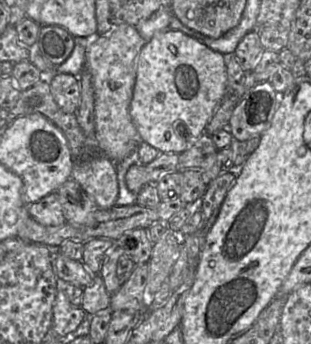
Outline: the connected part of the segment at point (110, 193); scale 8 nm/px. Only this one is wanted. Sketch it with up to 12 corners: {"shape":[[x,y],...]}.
{"shape":[[74,160],[71,178],[99,209],[116,206],[116,163]]}

